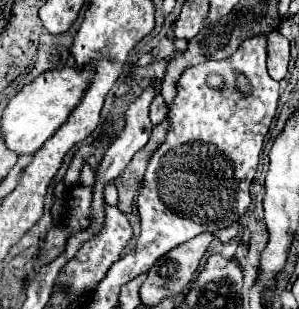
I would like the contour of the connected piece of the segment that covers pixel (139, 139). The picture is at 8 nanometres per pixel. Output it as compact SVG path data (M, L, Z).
M148 87L146 91L140 93L140 97L128 107L126 111L126 125L124 129L120 131L120 135L114 139L114 143L108 147L108 151L104 153L104 159L98 167L98 173L96 173L96 191L94 191L94 201L92 201L92 213L94 213L94 223L102 223L102 215L104 215L104 197L102 197L102 191L104 191L104 185L106 183L114 183L114 179L120 175L120 171L130 163L130 159L134 157L134 153L138 149L142 149L148 139L150 139L150 131L152 131L152 123L150 123L150 117L148 117L148 109L150 109L150 103L152 99L156 97L156 89L154 87Z

